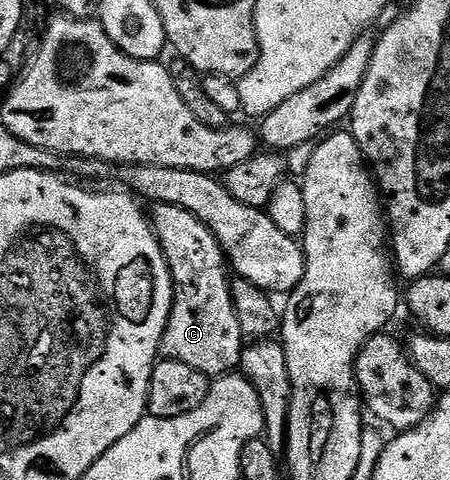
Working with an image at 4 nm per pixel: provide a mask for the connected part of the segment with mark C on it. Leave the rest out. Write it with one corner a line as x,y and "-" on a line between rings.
156,204
150,219
172,272
172,314
164,331
162,352
169,360
186,362
210,378
235,373
246,347
232,301
230,268
218,238
194,214
173,204

